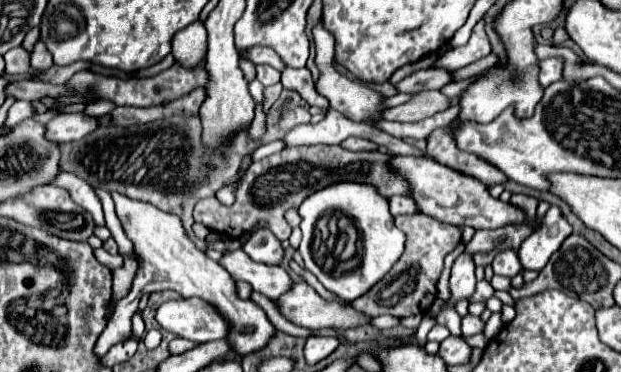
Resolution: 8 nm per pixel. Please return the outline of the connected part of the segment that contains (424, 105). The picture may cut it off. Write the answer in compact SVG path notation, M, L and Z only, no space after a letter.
M421 91L413 95L407 103L401 103L397 107L391 107L385 111L387 121L421 121L427 117L433 117L435 113L441 113L449 109L449 97L441 91Z

